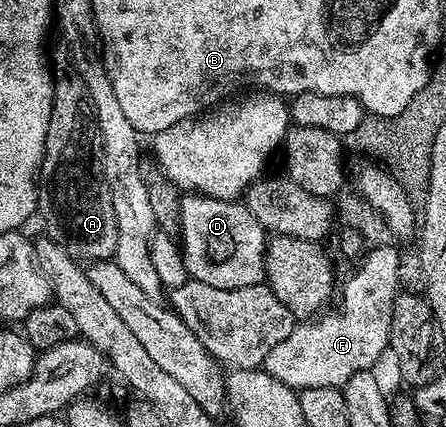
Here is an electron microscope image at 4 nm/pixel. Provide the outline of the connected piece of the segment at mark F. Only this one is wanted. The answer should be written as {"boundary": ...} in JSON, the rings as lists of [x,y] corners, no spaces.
{"boundary":[[[382,244],[367,254],[366,261],[355,270],[354,277],[343,288],[341,285],[342,305],[339,306],[338,312],[332,313],[331,316],[322,314],[295,326],[292,334],[288,334],[288,338],[284,338],[284,342],[280,342],[280,346],[272,346],[264,370],[295,390],[312,386],[341,388],[348,382],[348,378],[352,378],[352,374],[373,369],[375,367],[373,364],[382,355],[387,355],[392,330],[392,310],[399,291],[398,252],[390,244]]]}

